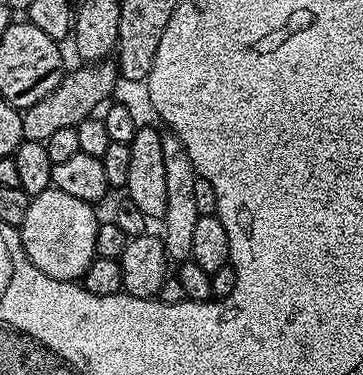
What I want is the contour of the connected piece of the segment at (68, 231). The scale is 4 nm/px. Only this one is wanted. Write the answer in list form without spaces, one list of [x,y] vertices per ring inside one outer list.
[[[51,186],[40,195],[34,196],[29,205],[29,213],[25,213],[25,221],[17,228],[17,235],[21,242],[21,250],[29,257],[41,273],[45,273],[54,279],[60,279],[63,283],[82,280],[83,274],[89,269],[91,262],[97,258],[97,229],[99,228],[100,216],[95,216],[96,208],[90,203],[80,201],[70,193],[61,193],[61,189]]]

